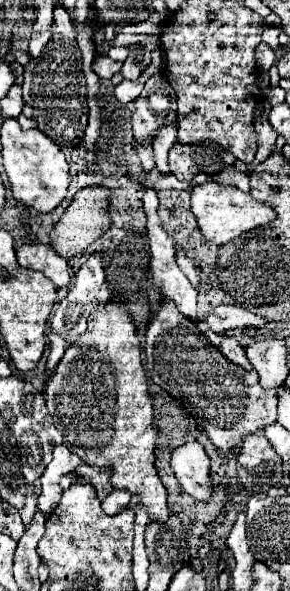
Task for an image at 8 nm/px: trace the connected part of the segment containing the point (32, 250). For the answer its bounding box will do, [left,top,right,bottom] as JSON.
[17,245,69,287]

